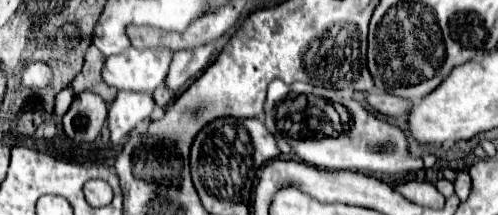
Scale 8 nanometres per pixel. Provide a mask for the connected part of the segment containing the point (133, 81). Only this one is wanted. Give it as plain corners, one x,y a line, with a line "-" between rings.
165,46
159,48
135,48
109,56
103,68
103,80
117,90
153,92
165,82
173,52

